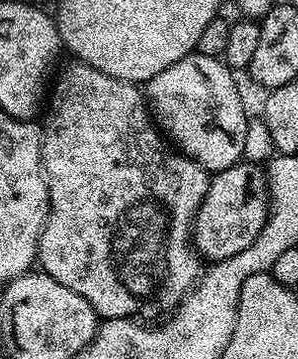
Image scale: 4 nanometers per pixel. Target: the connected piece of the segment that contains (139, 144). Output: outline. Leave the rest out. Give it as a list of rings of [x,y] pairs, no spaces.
[[[73,61],[70,64],[61,76],[60,74],[56,76],[52,84],[51,94],[47,99],[47,110],[43,115],[45,123],[43,122],[41,127],[41,167],[45,171],[45,180],[49,186],[49,216],[37,246],[37,263],[40,270],[55,277],[59,285],[67,285],[71,293],[79,293],[83,301],[87,301],[97,310],[102,320],[134,317],[144,317],[149,321],[160,320],[176,312],[177,306],[185,300],[185,296],[202,278],[203,260],[193,245],[193,218],[197,215],[197,210],[200,209],[209,189],[210,172],[166,142],[162,132],[151,122],[146,96],[138,84],[128,83],[119,77],[111,77],[107,73],[99,73],[99,69],[80,61]]]

